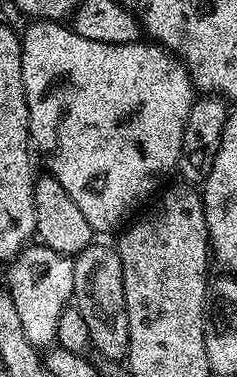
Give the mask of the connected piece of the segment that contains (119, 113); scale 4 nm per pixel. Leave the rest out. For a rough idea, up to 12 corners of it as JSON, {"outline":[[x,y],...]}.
{"outline":[[21,35],[29,138],[94,229],[177,171],[178,56]]}

